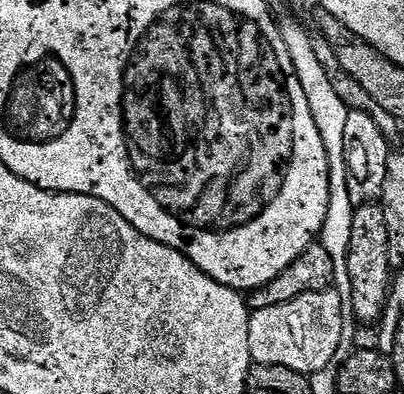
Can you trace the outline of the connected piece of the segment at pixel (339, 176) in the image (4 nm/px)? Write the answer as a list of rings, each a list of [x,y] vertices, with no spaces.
[[[284,22],[281,25],[283,43],[287,43],[287,51],[291,55],[291,63],[295,67],[295,75],[299,75],[299,83],[303,83],[303,95],[307,95],[307,103],[311,107],[311,115],[315,115],[315,127],[319,127],[319,135],[323,135],[323,147],[327,147],[329,160],[329,186],[331,199],[327,207],[327,219],[321,228],[319,243],[327,255],[331,255],[331,263],[335,263],[333,285],[337,294],[343,299],[351,295],[350,272],[347,269],[348,252],[351,244],[351,225],[355,210],[355,202],[351,199],[351,191],[347,187],[347,166],[345,166],[345,132],[347,128],[348,107],[339,99],[335,87],[331,87],[331,79],[327,79],[327,71],[323,71],[323,63],[319,63],[319,55],[315,55],[313,37],[301,25],[295,22]]]

